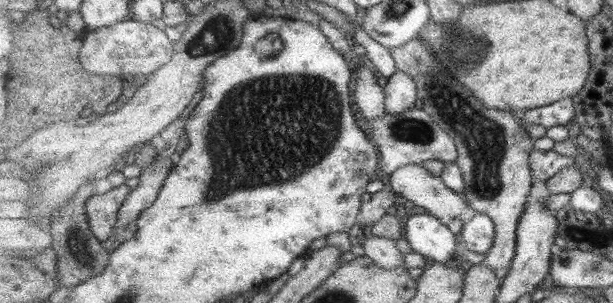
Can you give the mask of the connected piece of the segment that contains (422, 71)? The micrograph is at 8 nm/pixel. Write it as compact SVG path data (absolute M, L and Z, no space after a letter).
M419 36L391 51L398 69L417 80L424 109L456 139L459 146L459 159L456 162L462 167L465 176L467 201L477 214L489 215L496 223L495 245L483 264L493 267L499 279L504 280L509 277L518 254L519 223L528 211L529 195L535 183L532 168L535 139L531 138L524 124L520 126L520 120L514 112L487 107L471 88L467 88L442 65L431 46Z

